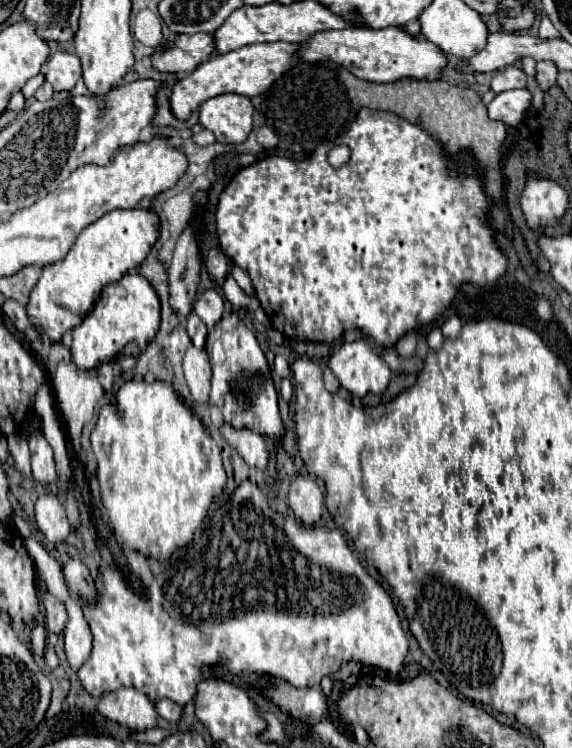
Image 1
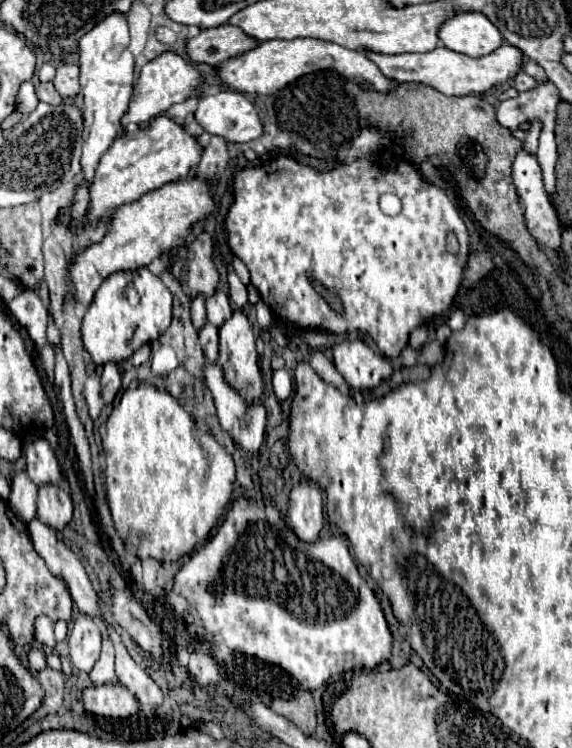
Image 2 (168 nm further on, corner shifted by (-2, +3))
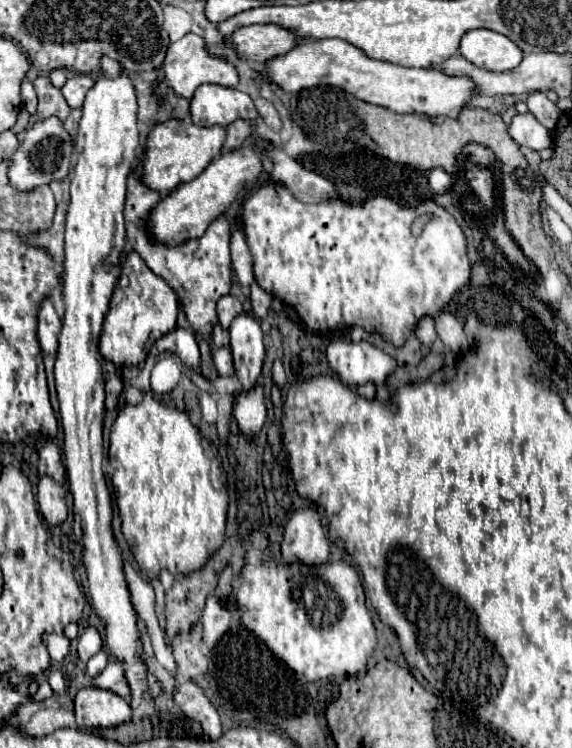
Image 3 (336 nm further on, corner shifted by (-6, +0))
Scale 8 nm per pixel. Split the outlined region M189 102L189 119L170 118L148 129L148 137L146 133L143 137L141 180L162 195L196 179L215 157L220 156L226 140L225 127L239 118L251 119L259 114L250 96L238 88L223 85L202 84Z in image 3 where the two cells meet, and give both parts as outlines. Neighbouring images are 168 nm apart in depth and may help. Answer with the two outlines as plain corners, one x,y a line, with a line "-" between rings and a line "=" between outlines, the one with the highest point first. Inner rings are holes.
205,83
189,99
188,115
194,125
228,127
239,118
256,118
258,111
250,96
238,88
=
170,118
148,129
147,132
150,133
148,137
145,133
144,147
140,153
143,161
141,180
147,187
162,195
174,191
176,186
182,183
196,179
215,157
220,156
226,140
226,128
222,125
202,127
194,125
190,119
180,121

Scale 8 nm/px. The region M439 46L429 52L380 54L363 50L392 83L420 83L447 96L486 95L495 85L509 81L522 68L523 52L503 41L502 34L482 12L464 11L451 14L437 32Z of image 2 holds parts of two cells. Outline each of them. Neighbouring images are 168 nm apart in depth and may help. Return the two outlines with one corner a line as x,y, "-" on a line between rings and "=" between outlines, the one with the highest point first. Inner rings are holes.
475,11
451,14
440,24
437,35
445,48
476,58
491,54
504,43
498,28
482,12
=
504,42
486,56
479,58
453,52
439,44
429,52
407,52
401,54
380,54
372,50
363,50
365,56
380,68
382,74
392,83
420,83
431,86
447,96
467,94
486,95
486,90
494,90
495,85
509,81
522,68
523,52
519,48

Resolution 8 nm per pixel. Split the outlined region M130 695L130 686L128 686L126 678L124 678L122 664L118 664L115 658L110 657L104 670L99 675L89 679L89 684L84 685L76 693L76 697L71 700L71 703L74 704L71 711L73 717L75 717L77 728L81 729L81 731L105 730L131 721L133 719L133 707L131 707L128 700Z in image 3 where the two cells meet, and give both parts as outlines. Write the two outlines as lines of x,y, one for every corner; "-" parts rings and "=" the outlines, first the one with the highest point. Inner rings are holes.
110,657
104,670
99,675
89,679
89,684
99,687
99,689
107,689
112,693
116,693
119,697
123,697
123,699
129,699
131,695
130,686
124,678
122,664
118,664
115,658
=
84,685
71,700
73,717
81,731
113,728
133,719
128,699
119,697
107,689

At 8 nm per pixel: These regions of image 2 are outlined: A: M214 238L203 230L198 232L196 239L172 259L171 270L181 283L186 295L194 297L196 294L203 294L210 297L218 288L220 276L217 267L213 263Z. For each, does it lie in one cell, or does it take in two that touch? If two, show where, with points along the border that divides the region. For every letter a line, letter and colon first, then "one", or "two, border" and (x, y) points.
A: one

